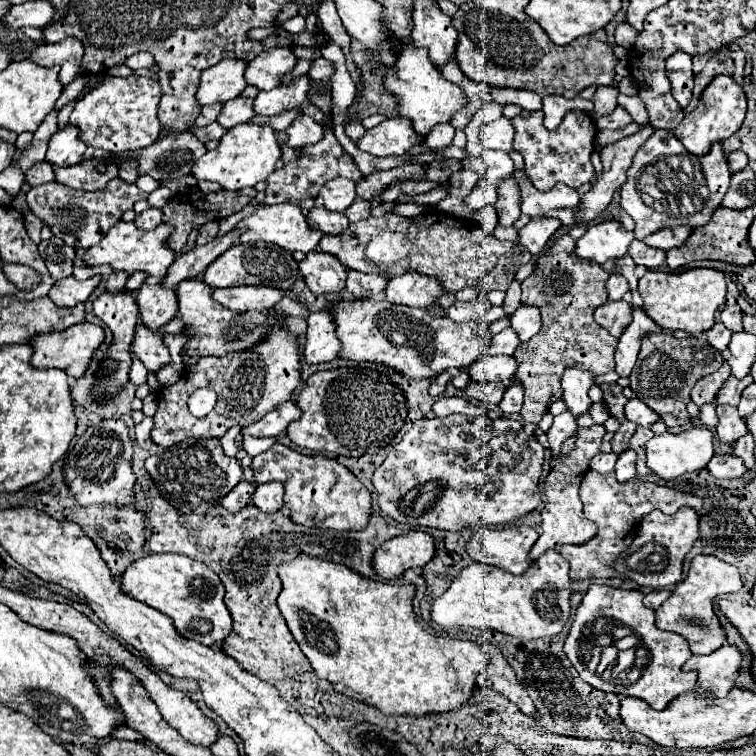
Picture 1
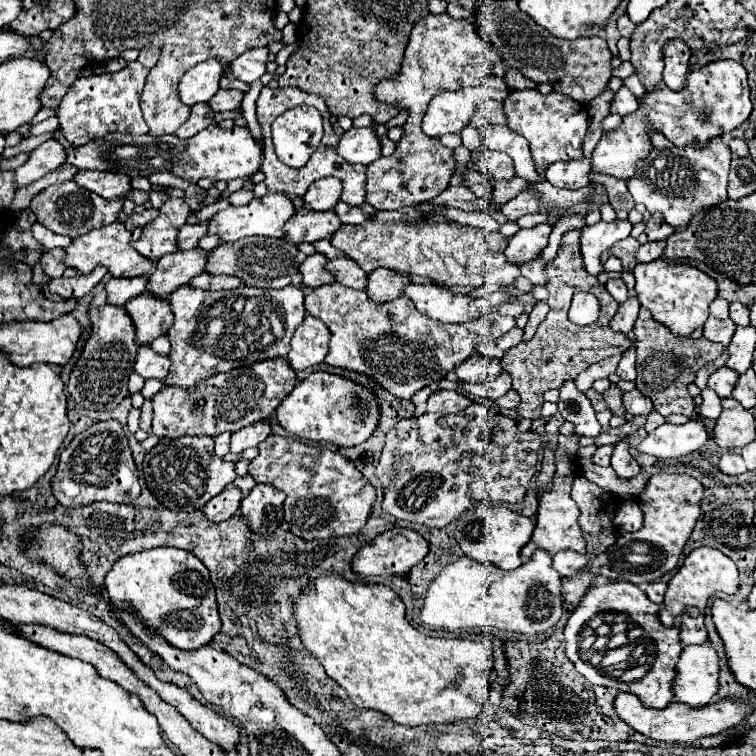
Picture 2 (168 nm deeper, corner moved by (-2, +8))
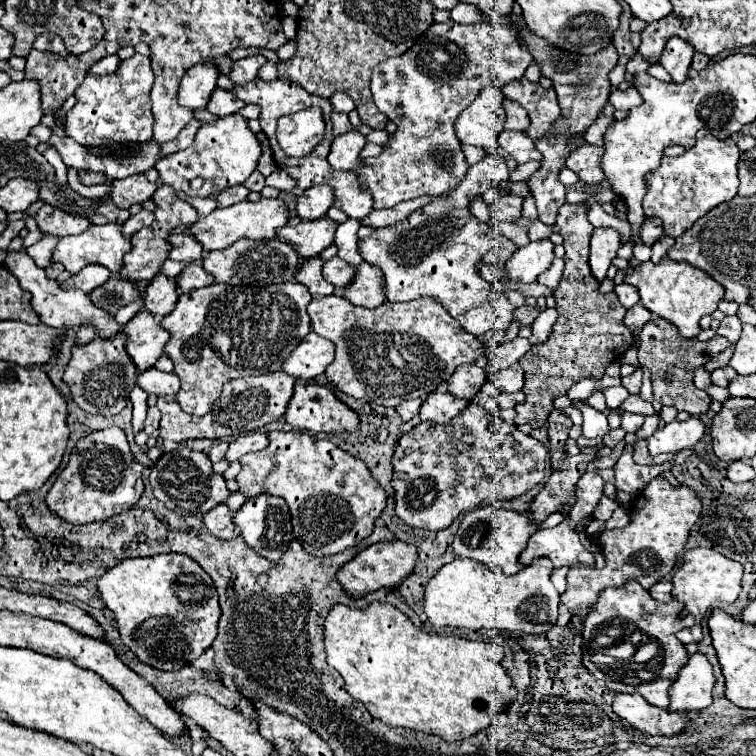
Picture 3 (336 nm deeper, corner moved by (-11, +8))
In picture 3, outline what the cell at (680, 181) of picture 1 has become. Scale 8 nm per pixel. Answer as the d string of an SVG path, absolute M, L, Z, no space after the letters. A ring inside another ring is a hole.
M707 129L697 133L695 147L679 157L663 157L657 171L647 175L647 193L643 197L643 211L647 217L663 219L665 235L683 235L703 213L709 213L723 201L737 195L739 187L739 147L729 139L715 139Z

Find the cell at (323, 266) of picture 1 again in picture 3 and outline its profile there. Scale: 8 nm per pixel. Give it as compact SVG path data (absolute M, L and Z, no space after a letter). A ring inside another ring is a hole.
M309 257L303 261L299 273L295 275L295 281L303 283L311 291L313 297L323 297L323 295L335 293L335 285L331 285L323 279L321 267L323 267L321 257Z

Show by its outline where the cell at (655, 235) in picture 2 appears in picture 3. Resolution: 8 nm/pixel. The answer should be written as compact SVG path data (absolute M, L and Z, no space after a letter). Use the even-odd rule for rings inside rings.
M649 217L645 219L643 223L643 229L641 229L641 241L645 245L653 245L657 239L661 239L663 235L663 221L661 219L655 219L655 217Z

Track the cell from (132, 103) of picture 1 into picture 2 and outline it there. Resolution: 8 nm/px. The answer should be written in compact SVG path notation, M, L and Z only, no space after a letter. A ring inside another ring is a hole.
M130 61L124 69L112 75L88 75L80 77L72 83L68 93L64 95L58 111L60 129L68 143L80 147L98 139L106 133L130 133L130 135L144 135L146 121L142 119L140 111L140 95L146 83L148 69L138 63Z

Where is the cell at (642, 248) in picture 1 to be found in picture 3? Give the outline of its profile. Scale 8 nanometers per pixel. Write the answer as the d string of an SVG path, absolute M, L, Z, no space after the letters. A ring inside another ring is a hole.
M663 235L651 249L653 249L653 255L651 255L651 261L653 263L659 263L661 261L661 257L673 247L673 243L675 243L675 239L673 237L669 237L669 235Z

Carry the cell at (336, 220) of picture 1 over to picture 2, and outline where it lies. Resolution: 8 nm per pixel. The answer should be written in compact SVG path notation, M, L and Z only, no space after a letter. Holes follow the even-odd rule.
M300 211L286 221L282 227L286 239L294 245L300 243L314 243L320 239L330 239L334 231L338 231L340 219L334 211Z

